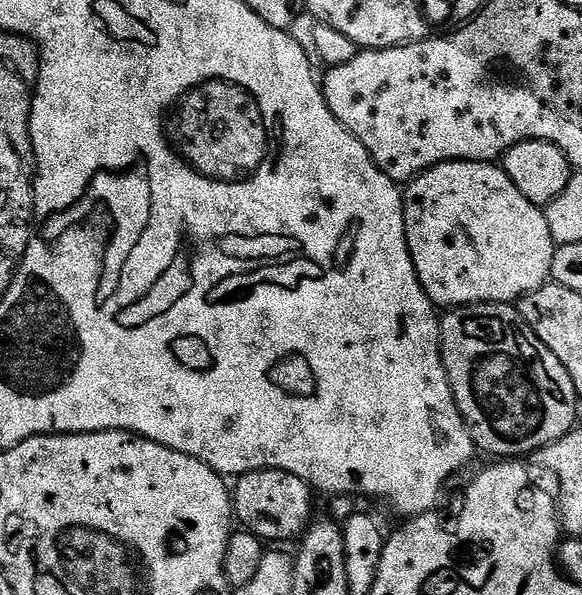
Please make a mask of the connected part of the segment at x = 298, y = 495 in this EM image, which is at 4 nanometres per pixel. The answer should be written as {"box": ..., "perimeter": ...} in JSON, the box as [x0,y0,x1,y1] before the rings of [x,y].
{"box":[232,469,314,544],"perimeter":[[[261,469],[240,475],[236,482],[237,486],[234,486],[232,493],[232,507],[238,523],[240,520],[241,523],[239,524],[244,529],[248,529],[264,542],[273,541],[270,542],[273,544],[283,544],[283,541],[295,537],[298,539],[307,532],[312,521],[314,493],[312,487],[301,480],[299,476],[294,476],[292,473],[281,469]]]}

